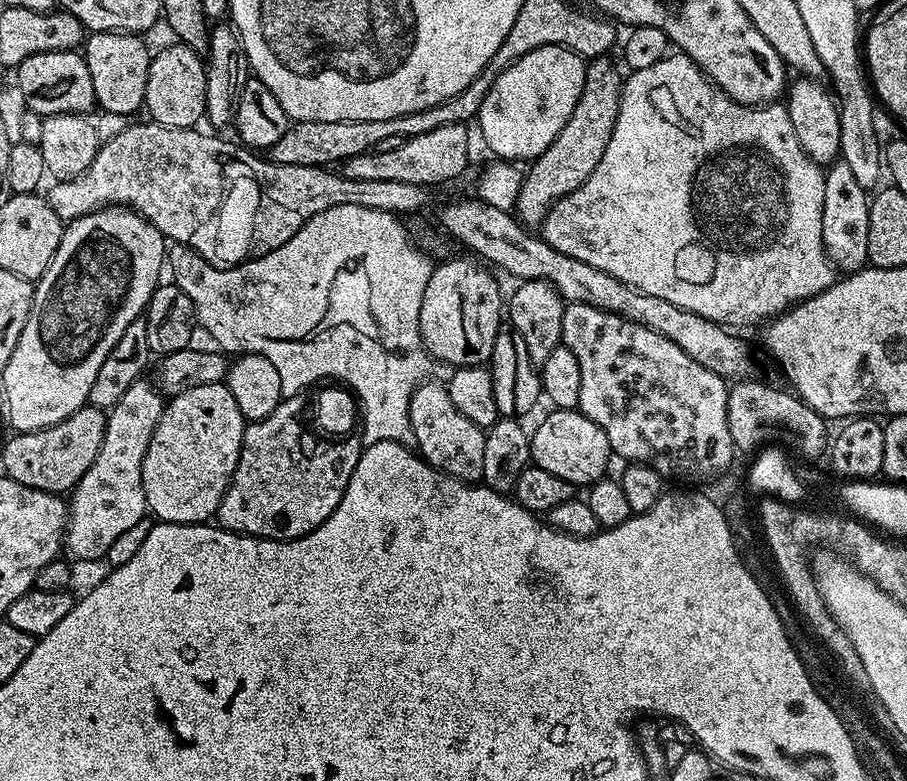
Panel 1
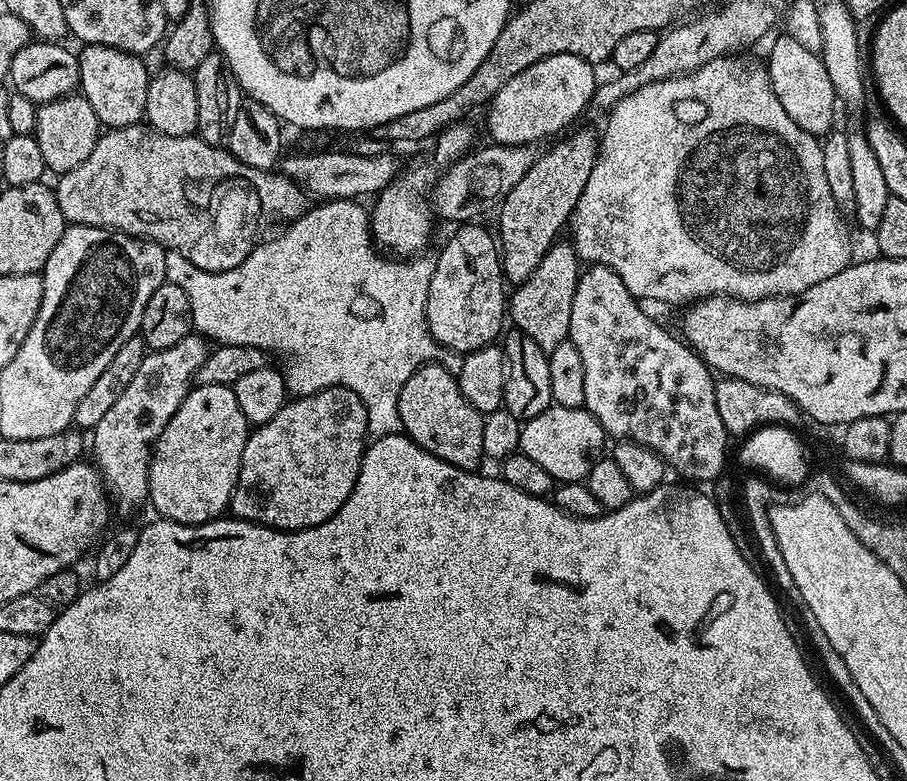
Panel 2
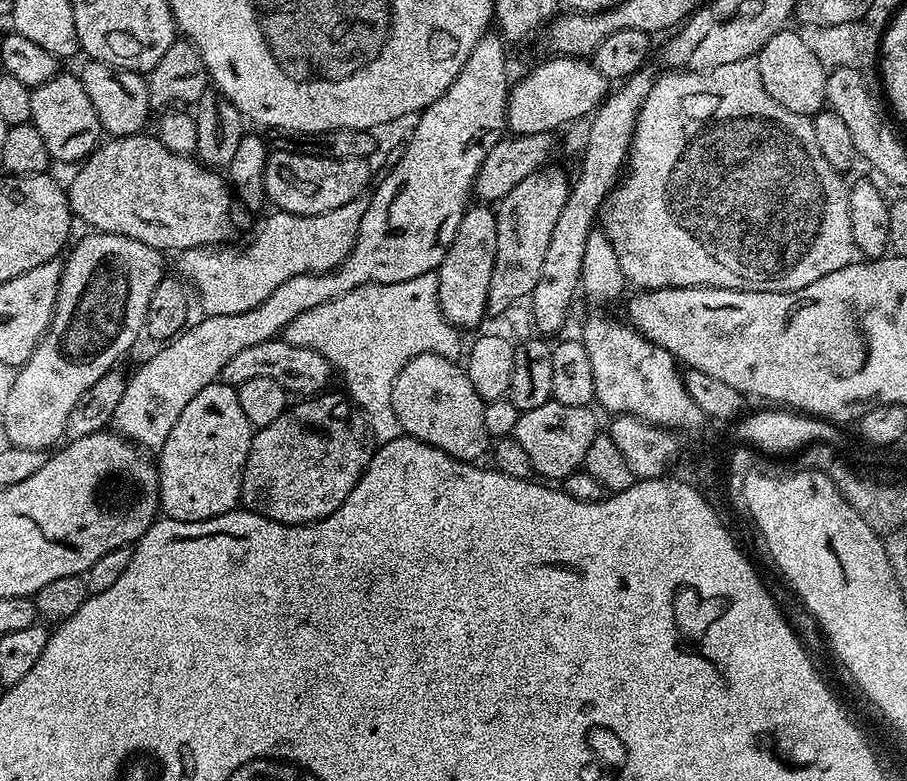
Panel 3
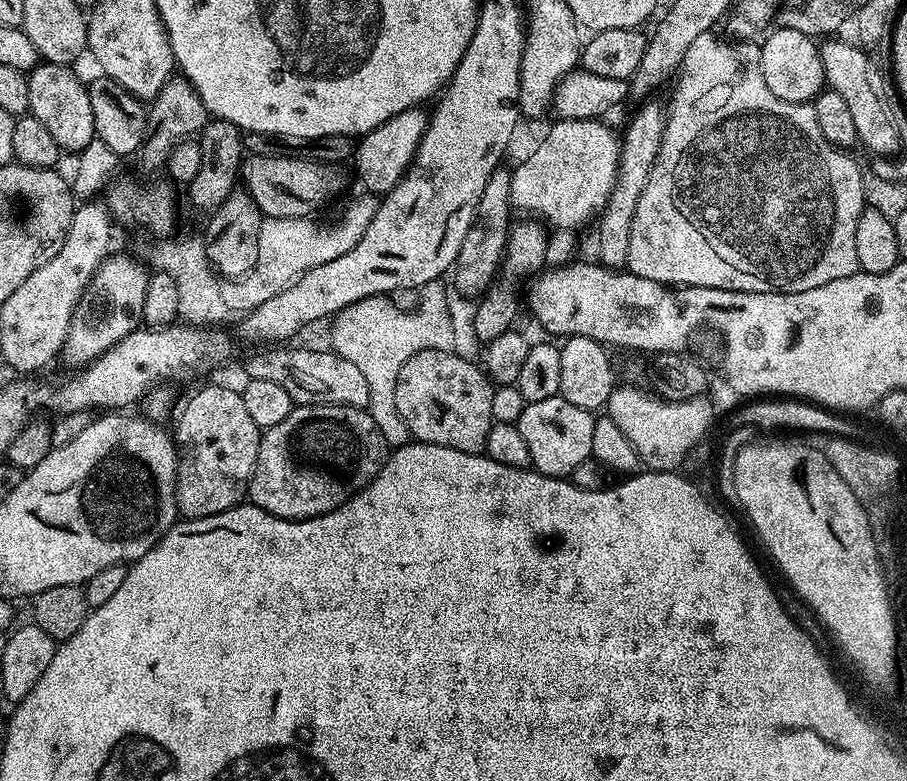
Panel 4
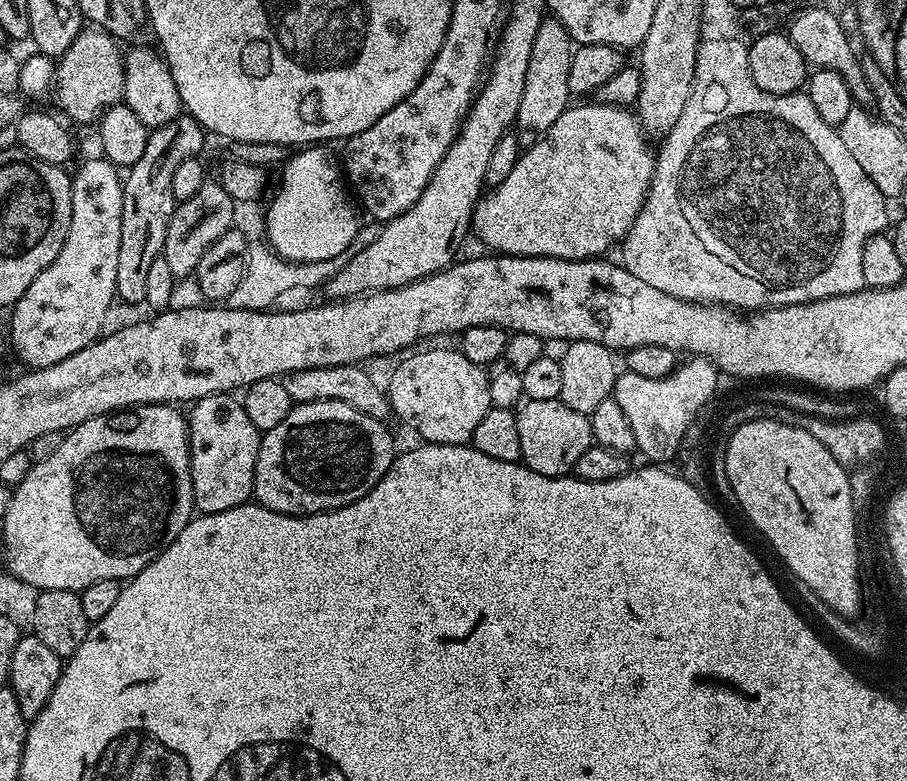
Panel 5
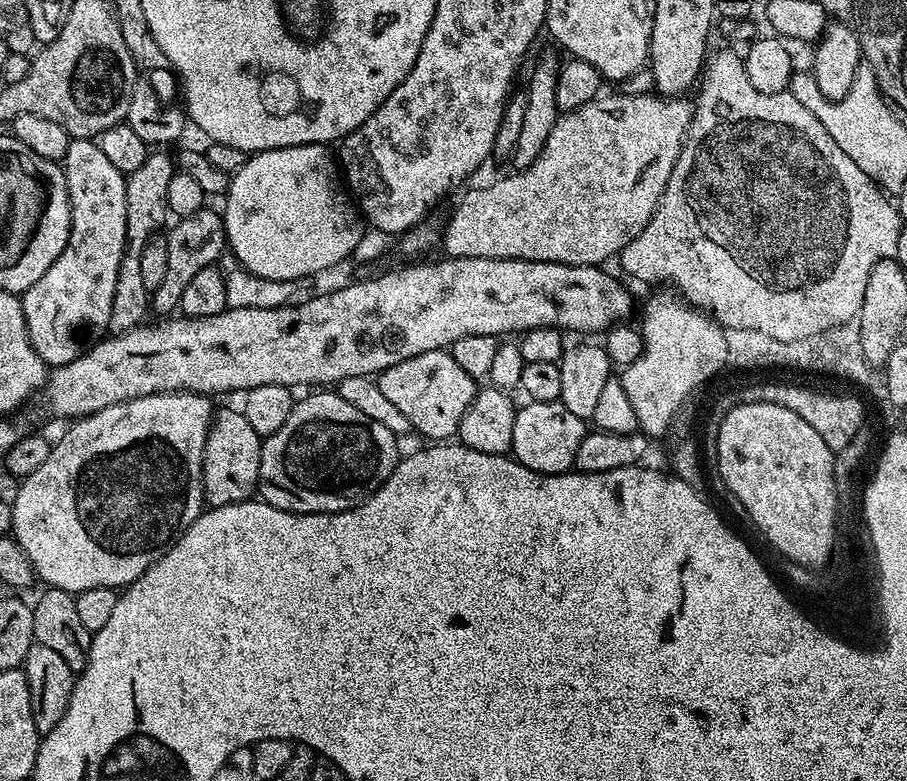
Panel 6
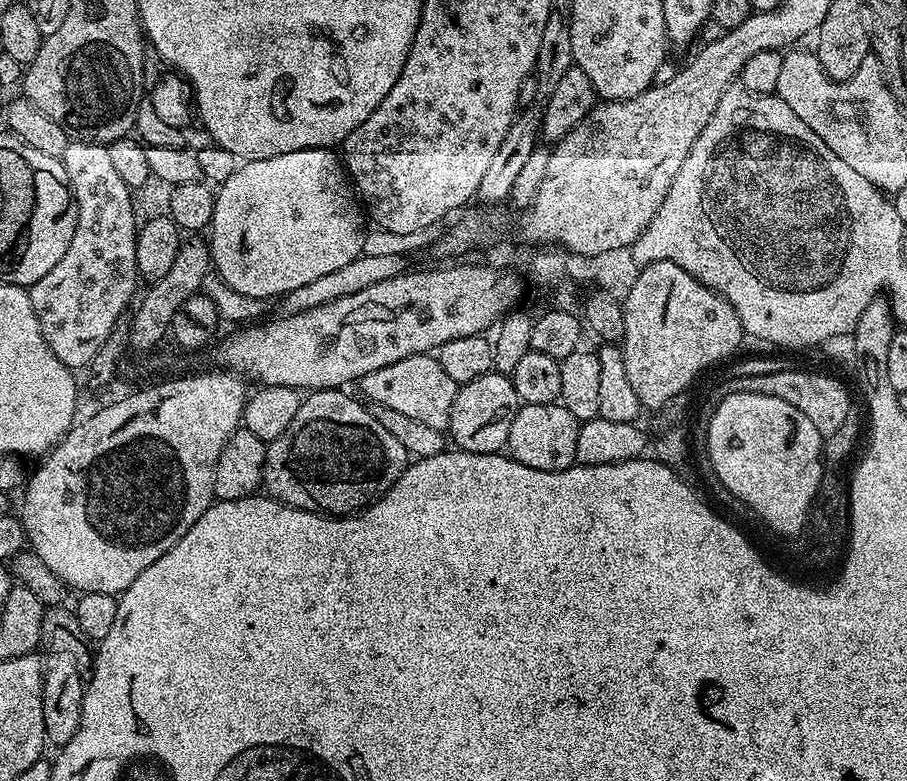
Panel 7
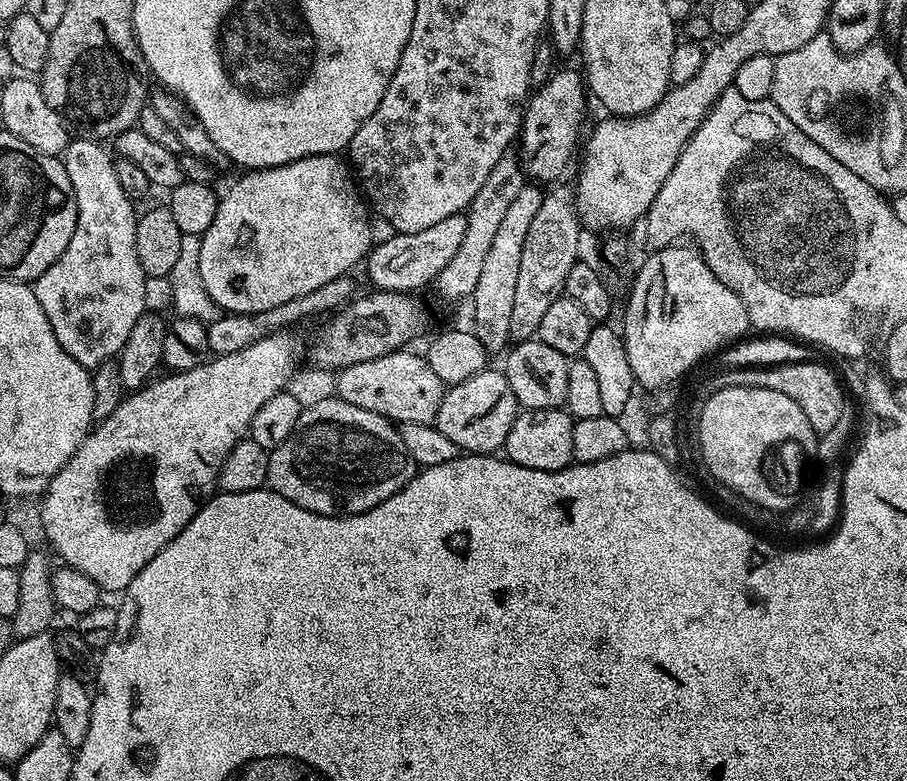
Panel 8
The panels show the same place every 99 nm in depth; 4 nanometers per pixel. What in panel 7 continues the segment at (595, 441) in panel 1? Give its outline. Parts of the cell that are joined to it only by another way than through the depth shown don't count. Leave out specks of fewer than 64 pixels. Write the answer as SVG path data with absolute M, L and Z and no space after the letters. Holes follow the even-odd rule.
M559 402L524 404L510 426L506 445L507 455L522 466L530 466L534 470L561 472L576 464L580 426L581 421L576 420L574 414L570 414L570 410L566 410Z

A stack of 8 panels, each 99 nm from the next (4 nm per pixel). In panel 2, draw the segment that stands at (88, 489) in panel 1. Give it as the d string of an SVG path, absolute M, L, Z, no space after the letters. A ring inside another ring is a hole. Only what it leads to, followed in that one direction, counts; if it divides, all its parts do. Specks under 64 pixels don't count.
M199 334L182 338L182 342L174 346L149 351L130 386L126 386L126 391L103 416L102 422L91 429L90 452L96 455L95 467L104 481L107 495L114 501L115 511L117 508L120 512L132 512L148 500L152 446L162 434L166 422L174 418L178 406L182 406L187 398L196 372L204 364L209 351L209 341Z

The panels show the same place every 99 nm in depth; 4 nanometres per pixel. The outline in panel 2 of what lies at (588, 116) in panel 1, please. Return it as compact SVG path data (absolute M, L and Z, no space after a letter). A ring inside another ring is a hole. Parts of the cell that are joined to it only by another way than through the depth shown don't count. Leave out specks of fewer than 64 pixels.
M588 128L582 129L581 132L571 132L569 131L567 135L560 138L565 138L565 140L557 139L555 141L557 144L549 152L541 151L537 155L534 166L530 166L530 170L526 170L522 182L518 182L518 186L514 186L514 190L510 190L510 194L506 194L506 198L500 204L498 209L498 215L500 215L498 247L504 266L504 279L509 285L520 284L526 278L530 278L530 274L534 274L534 270L538 266L538 262L542 262L546 250L550 250L550 246L555 244L561 235L560 227L563 224L565 227L569 223L572 211L582 198L582 190L594 170L596 157L602 148L597 133L595 136Z

